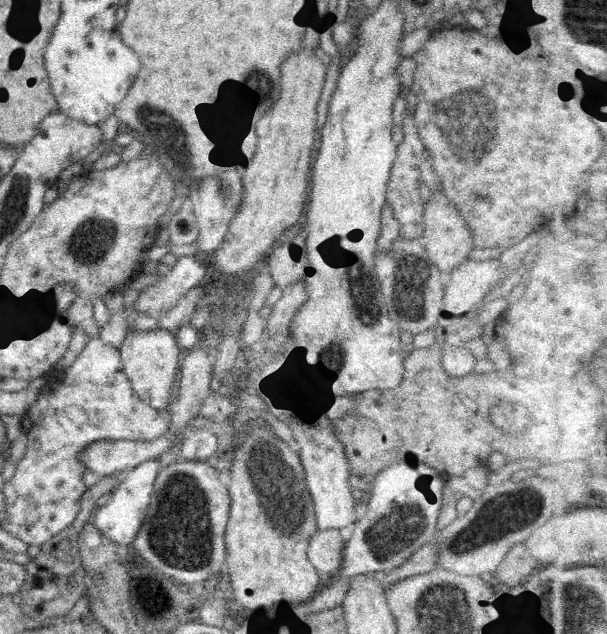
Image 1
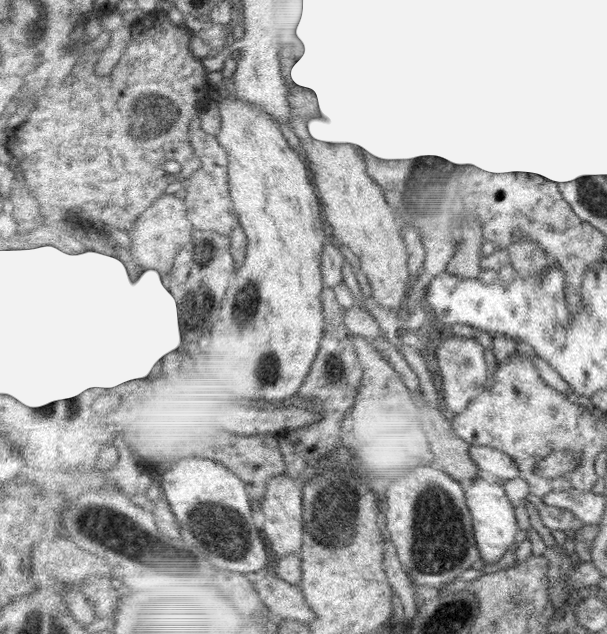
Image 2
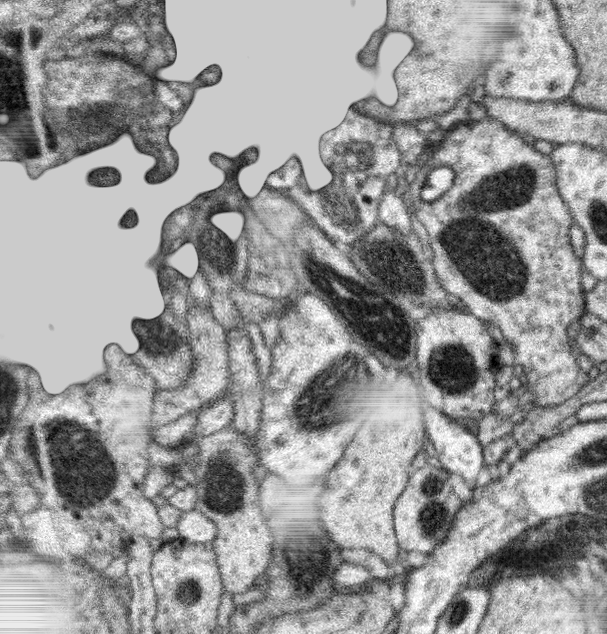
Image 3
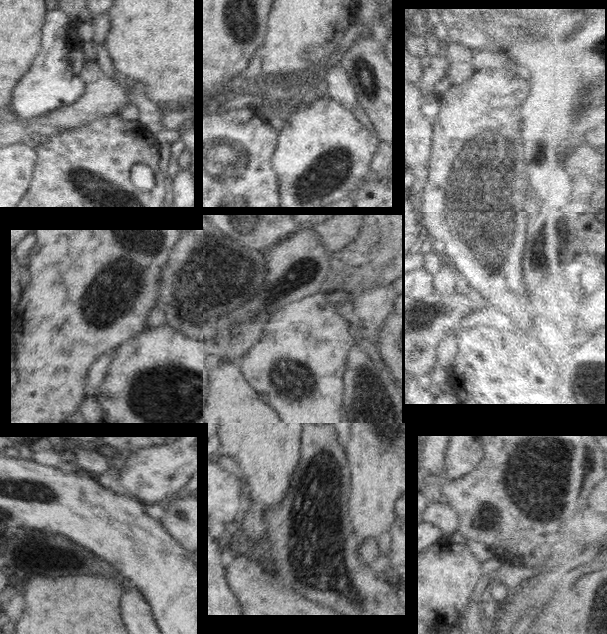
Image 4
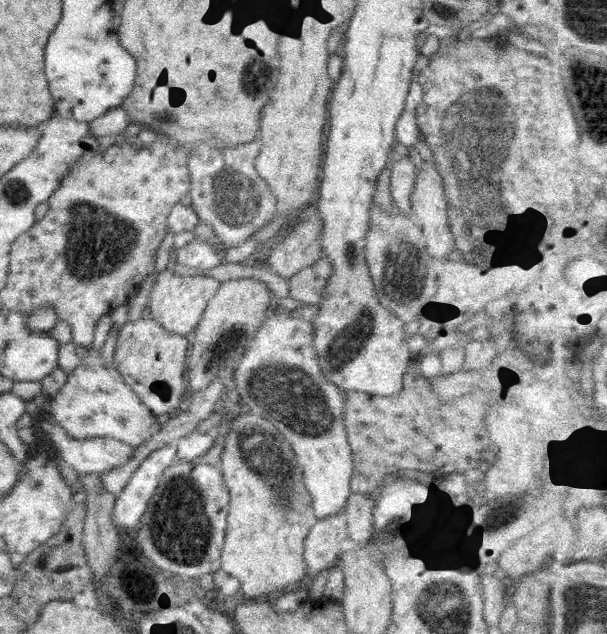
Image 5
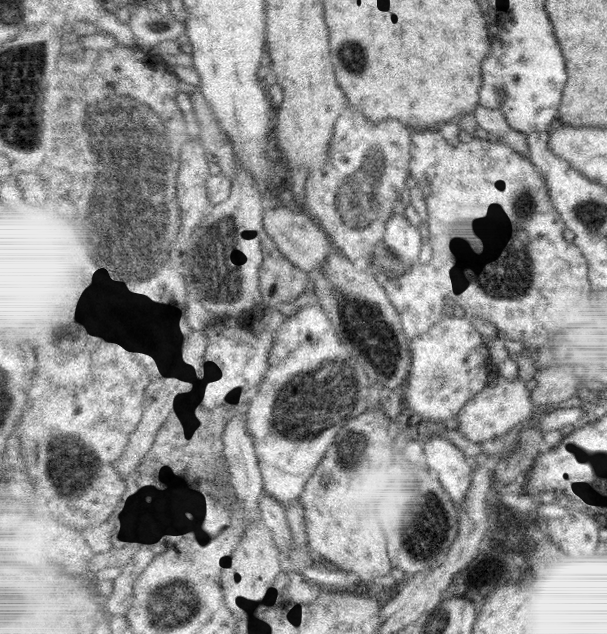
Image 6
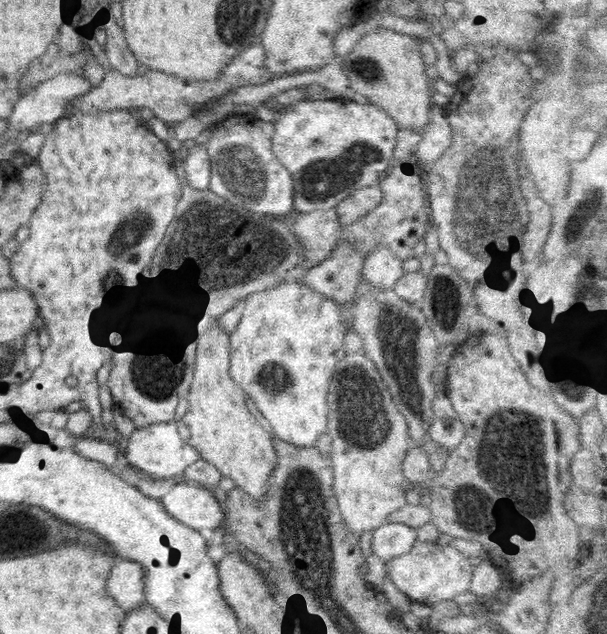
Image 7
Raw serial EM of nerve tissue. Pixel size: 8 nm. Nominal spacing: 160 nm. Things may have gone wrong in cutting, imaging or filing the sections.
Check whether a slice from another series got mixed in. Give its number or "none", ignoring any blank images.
none

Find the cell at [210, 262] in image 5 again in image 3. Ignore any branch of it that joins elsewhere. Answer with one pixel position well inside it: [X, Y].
[392, 213]

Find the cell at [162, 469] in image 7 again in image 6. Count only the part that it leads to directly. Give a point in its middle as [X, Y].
[452, 469]

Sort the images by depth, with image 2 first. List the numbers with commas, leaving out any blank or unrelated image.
2, 1, 5, 6, 3, 4, 7

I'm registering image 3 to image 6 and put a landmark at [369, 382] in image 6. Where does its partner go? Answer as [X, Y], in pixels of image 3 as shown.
[388, 375]

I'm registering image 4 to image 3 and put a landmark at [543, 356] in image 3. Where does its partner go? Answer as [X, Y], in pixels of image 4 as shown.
[42, 388]

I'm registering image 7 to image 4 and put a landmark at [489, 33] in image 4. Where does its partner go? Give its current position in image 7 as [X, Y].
[501, 21]

